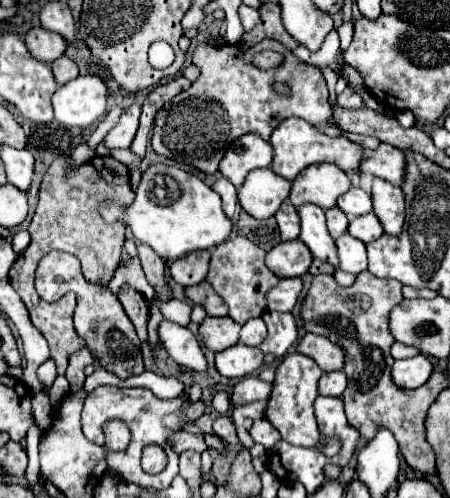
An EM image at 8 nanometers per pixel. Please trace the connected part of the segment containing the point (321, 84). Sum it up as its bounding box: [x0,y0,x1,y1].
[152,40,330,174]

